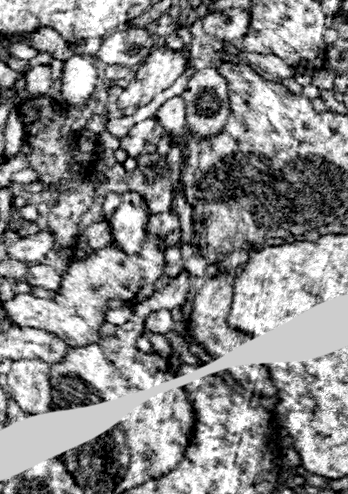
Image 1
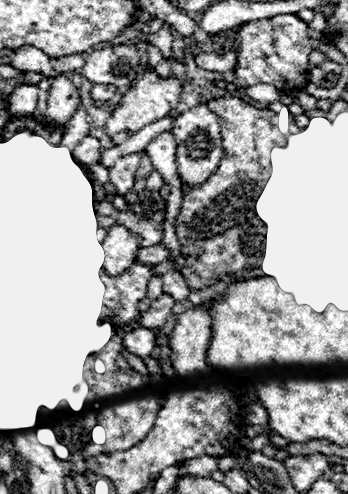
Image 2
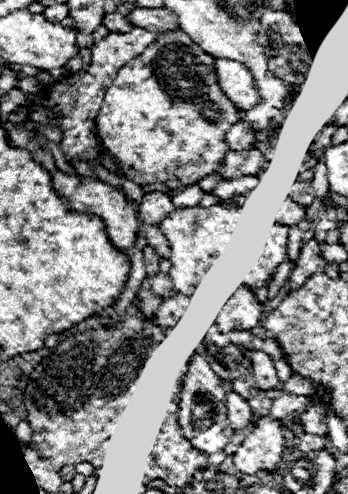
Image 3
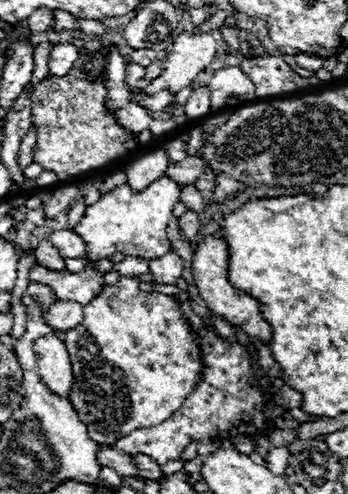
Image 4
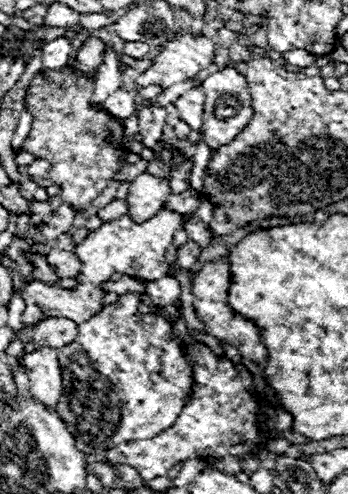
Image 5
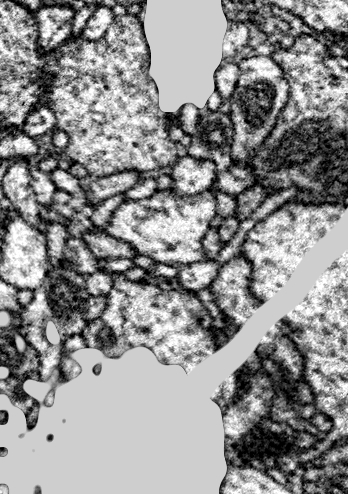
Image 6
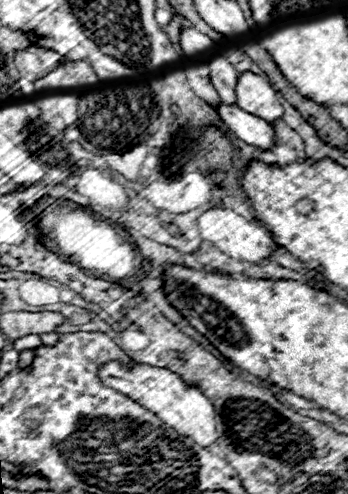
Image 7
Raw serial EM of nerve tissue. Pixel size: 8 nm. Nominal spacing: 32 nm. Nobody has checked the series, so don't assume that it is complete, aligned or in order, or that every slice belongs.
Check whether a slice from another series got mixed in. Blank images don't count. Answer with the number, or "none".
7

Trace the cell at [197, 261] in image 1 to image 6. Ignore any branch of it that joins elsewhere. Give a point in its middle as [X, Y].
[226, 205]

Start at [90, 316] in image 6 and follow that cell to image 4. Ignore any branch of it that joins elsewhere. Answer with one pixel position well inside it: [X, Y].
[64, 315]

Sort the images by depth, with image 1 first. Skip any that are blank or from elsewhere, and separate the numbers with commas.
1, 2, 5, 4, 3, 6

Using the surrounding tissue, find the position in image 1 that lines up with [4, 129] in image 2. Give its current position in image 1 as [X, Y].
[20, 105]

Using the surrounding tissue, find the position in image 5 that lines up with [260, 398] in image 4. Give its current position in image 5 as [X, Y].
[250, 418]

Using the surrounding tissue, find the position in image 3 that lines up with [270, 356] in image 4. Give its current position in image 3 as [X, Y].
[46, 168]

